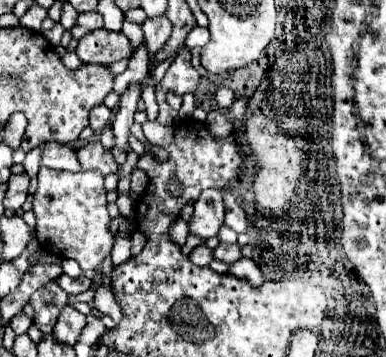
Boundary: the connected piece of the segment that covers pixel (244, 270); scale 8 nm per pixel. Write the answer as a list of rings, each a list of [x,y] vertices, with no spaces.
[[[242,257],[236,263],[232,263],[230,265],[230,273],[240,277],[240,279],[246,279],[254,287],[260,287],[264,283],[264,275],[262,275],[260,267],[252,259],[246,259],[246,257]]]

